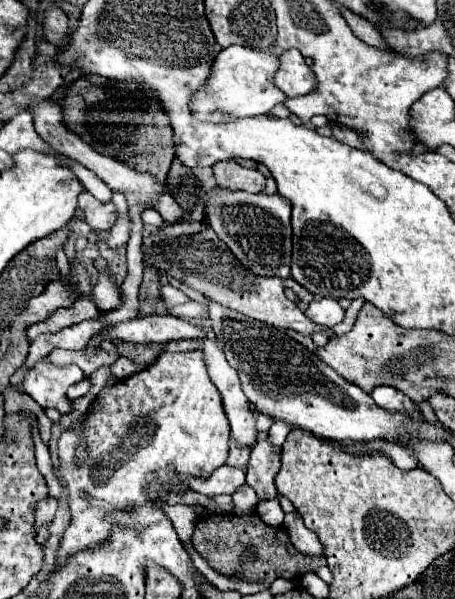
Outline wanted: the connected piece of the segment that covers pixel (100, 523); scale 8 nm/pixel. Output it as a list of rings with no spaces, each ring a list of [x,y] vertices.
[[[202,350],[192,352],[162,352],[148,368],[136,372],[112,388],[104,388],[98,398],[92,402],[86,424],[82,428],[86,432],[86,440],[90,444],[90,458],[84,464],[74,462],[74,446],[78,436],[70,430],[62,430],[58,440],[58,476],[64,478],[68,492],[68,506],[72,512],[72,522],[64,532],[58,550],[58,562],[66,562],[66,558],[78,550],[94,546],[108,538],[110,524],[106,520],[106,512],[112,510],[128,510],[134,506],[142,506],[146,502],[156,502],[158,492],[168,490],[168,482],[180,482],[182,476],[200,476],[208,478],[216,468],[226,464],[228,458],[228,442],[230,442],[230,426],[220,400],[218,388],[212,384]]]

